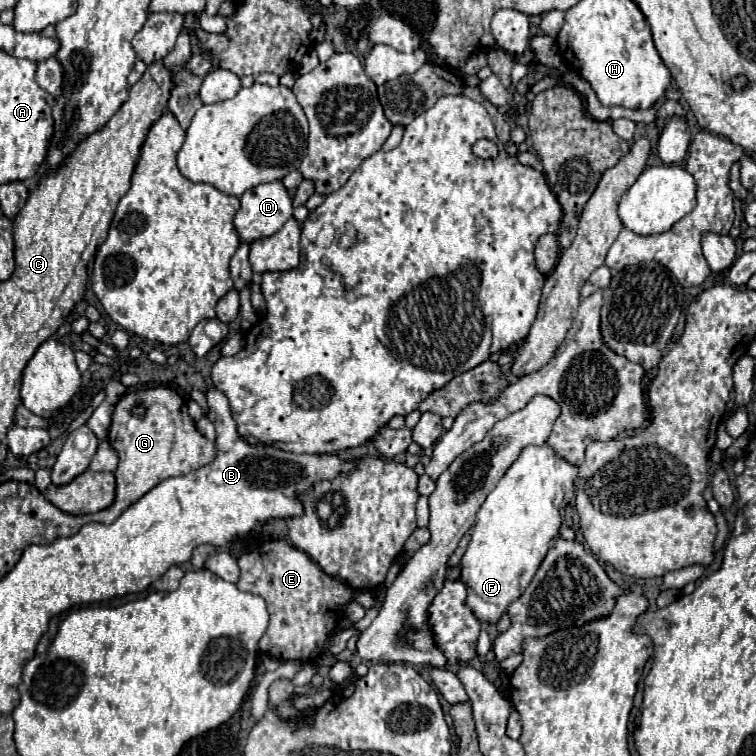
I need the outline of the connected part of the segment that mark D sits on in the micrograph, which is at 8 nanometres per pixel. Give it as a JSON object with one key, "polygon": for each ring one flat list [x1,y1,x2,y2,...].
{"polygon":[[282,181,262,183,248,189,240,199,240,209,234,217,234,229,240,243,254,243,274,235,292,217,292,199]]}

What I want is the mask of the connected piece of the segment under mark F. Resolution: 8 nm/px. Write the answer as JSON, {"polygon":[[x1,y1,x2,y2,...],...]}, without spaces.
{"polygon":[[526,447,520,457,510,465,506,475,498,481,496,489,488,495,488,499,482,503,478,509,476,525,472,527,472,537,470,545,462,557,460,569,460,581,466,585,468,595,466,595,466,605,472,609,472,613,486,623,498,623,500,617,506,613,508,605,514,603,528,583,532,581,534,573,538,571,544,555,548,553,550,543,556,539,562,515,560,509,566,503,566,495,574,491,574,481,578,475,578,467,572,463,560,459,552,447]]}

